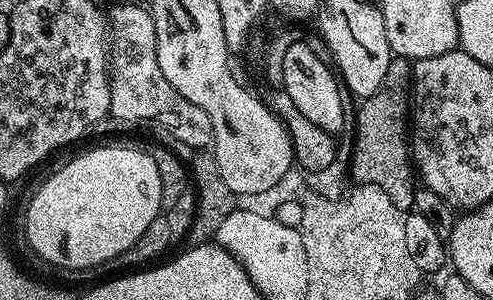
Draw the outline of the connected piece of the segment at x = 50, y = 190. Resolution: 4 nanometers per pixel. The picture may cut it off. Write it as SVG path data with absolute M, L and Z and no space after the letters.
M96 147L93 151L84 151L81 155L76 155L65 167L60 167L36 192L32 195L32 200L28 203L28 212L24 215L24 235L28 238L28 243L32 246L32 251L40 259L45 259L48 263L53 263L56 267L69 267L72 271L80 271L83 267L100 267L103 263L111 264L126 249L130 249L150 229L154 217L162 214L160 202L162 201L162 177L158 173L158 165L148 156L147 150L139 151L136 147Z

